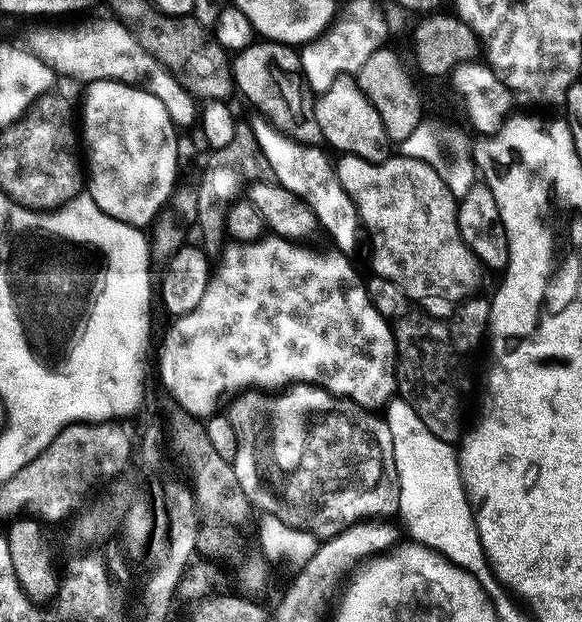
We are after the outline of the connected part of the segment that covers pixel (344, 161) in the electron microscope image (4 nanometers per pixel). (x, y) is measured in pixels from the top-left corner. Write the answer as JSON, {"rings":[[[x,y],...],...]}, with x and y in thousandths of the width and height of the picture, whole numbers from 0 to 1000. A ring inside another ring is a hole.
{"rings":[[[686,246],[675,252],[663,256],[658,262],[634,262],[610,249],[582,248],[577,256],[577,280],[581,296],[595,305],[595,315],[601,320],[603,328],[619,354],[625,371],[636,376],[636,391],[643,395],[643,436],[649,442],[658,442],[663,449],[672,449],[677,455],[691,460],[691,468],[704,481],[787,481],[785,484],[799,484],[816,473],[814,468],[828,455],[828,441],[832,431],[818,413],[818,407],[811,407],[811,400],[804,400],[804,394],[790,381],[790,368],[787,367],[787,320],[778,307],[770,304],[770,297],[758,288],[756,278],[729,257],[703,256]]]}

